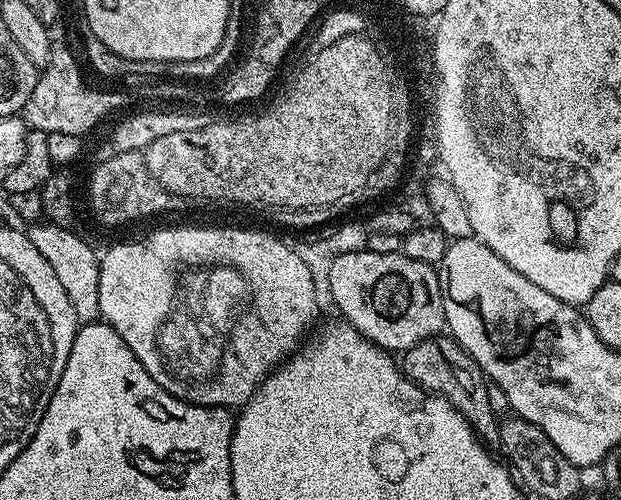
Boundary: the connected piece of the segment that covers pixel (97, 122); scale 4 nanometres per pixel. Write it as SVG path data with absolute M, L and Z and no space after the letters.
M53 45L46 58L34 92L24 105L22 117L25 123L37 133L70 134L83 137L84 134L100 126L112 106L121 104L121 97L111 97L109 88L98 90L88 86L75 56L64 46Z

